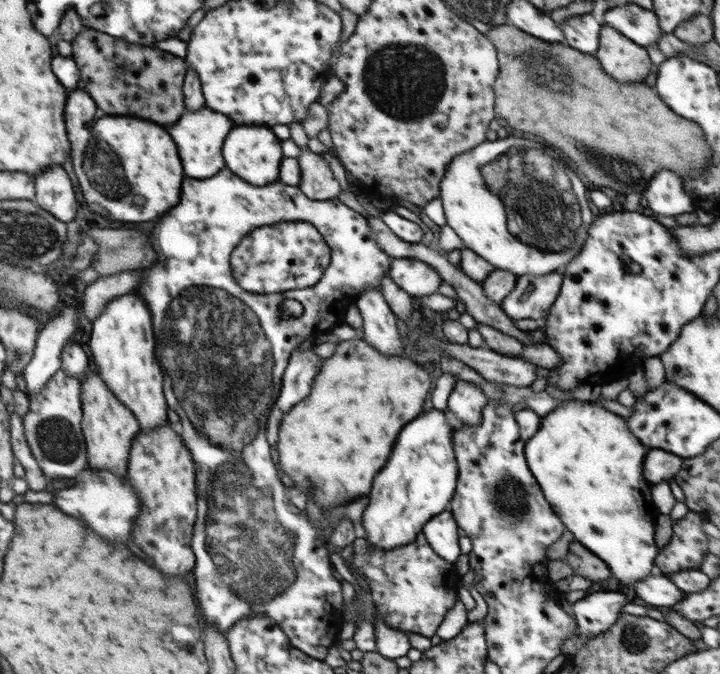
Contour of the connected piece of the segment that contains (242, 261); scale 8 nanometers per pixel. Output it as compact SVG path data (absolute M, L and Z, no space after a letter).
M280 222L257 228L246 235L232 251L232 275L244 290L254 294L274 294L314 286L329 265L331 252L312 224Z

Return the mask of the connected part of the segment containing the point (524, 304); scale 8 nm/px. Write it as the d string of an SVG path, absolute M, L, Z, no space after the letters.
M562 271L544 276L517 277L514 289L503 299L501 310L513 321L526 318L546 318L558 298L562 286Z

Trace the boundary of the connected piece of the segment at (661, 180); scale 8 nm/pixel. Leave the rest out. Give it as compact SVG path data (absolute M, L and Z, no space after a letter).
M660 170L650 180L642 196L646 198L648 207L654 214L674 217L684 212L697 211L680 179L672 170Z

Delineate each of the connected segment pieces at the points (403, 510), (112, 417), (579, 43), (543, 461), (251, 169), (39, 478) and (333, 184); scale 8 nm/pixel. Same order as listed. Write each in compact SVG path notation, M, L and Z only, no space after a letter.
M432 409L422 412L416 420L406 424L398 434L398 440L392 448L388 464L374 480L372 492L368 496L368 505L361 517L364 534L369 548L374 551L392 551L394 548L411 544L423 532L423 527L432 517L449 510L450 499L454 497L456 483L458 483L458 464L454 450L452 450L452 423L448 412Z
M89 370L83 382L83 428L87 435L87 468L112 471L120 477L127 476L130 447L138 435L138 421L134 413L108 388L97 372Z
M592 13L578 14L560 23L565 35L565 45L579 52L592 55L598 51L602 25Z
M569 398L541 417L538 431L525 441L525 458L546 500L552 504L552 510L575 536L575 541L602 559L613 577L631 593L634 584L657 572L655 559L659 549L655 544L654 528L660 513L652 500L651 482L644 477L644 472L640 474L648 448L630 432L620 416L592 402L586 404L576 400Z
M260 124L234 126L228 134L228 144L224 144L224 160L228 160L228 168L234 170L236 176L248 180L250 184L264 186L275 183L278 180L280 160L284 158L281 144L282 140L276 137L271 127Z
M15 412L12 413L12 440L16 440L16 460L20 460L20 465L25 470L25 481L30 490L46 490L50 480L46 478L44 471L40 468L38 461L32 455L30 445L28 445L24 429L23 418Z
M304 148L298 162L301 173L299 187L308 198L323 201L338 196L342 188L322 154Z

